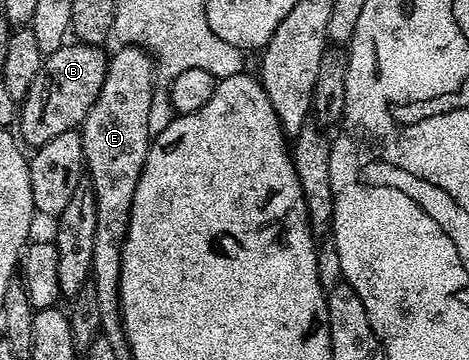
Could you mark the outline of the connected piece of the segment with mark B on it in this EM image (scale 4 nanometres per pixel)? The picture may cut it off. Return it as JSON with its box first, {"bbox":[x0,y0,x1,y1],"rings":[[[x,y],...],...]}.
{"bbox":[17,42,109,148],"rings":[[[68,42],[56,52],[46,53],[43,64],[37,70],[37,78],[33,78],[33,86],[29,86],[17,108],[17,132],[24,145],[39,148],[49,142],[49,138],[76,131],[82,125],[105,82],[109,56],[103,50],[93,44]]]}

